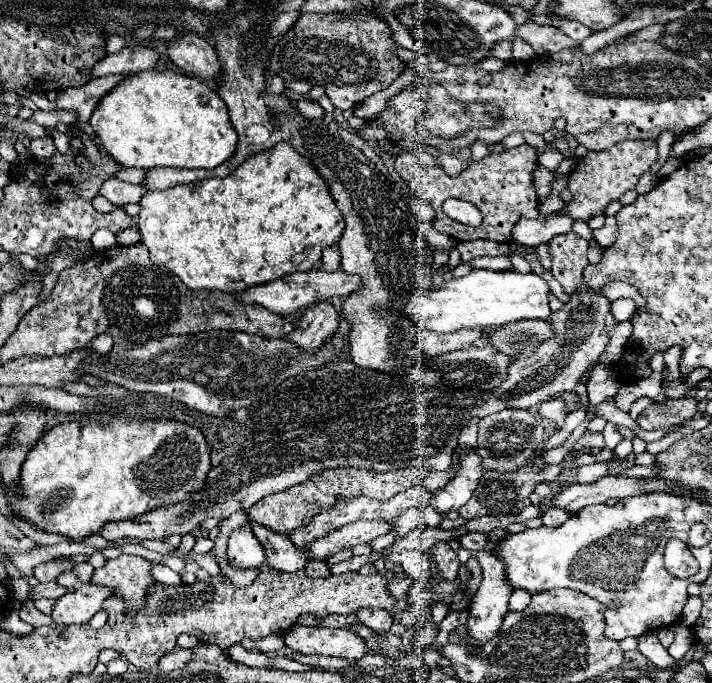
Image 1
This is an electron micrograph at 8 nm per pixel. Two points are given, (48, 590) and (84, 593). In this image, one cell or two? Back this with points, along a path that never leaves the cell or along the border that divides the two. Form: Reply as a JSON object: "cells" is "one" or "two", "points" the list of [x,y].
{"cells":"two","points":[[56,581],[57,584],[62,584],[64,587],[72,587],[72,592],[69,592],[68,594],[61,596],[59,599],[56,599]]}

